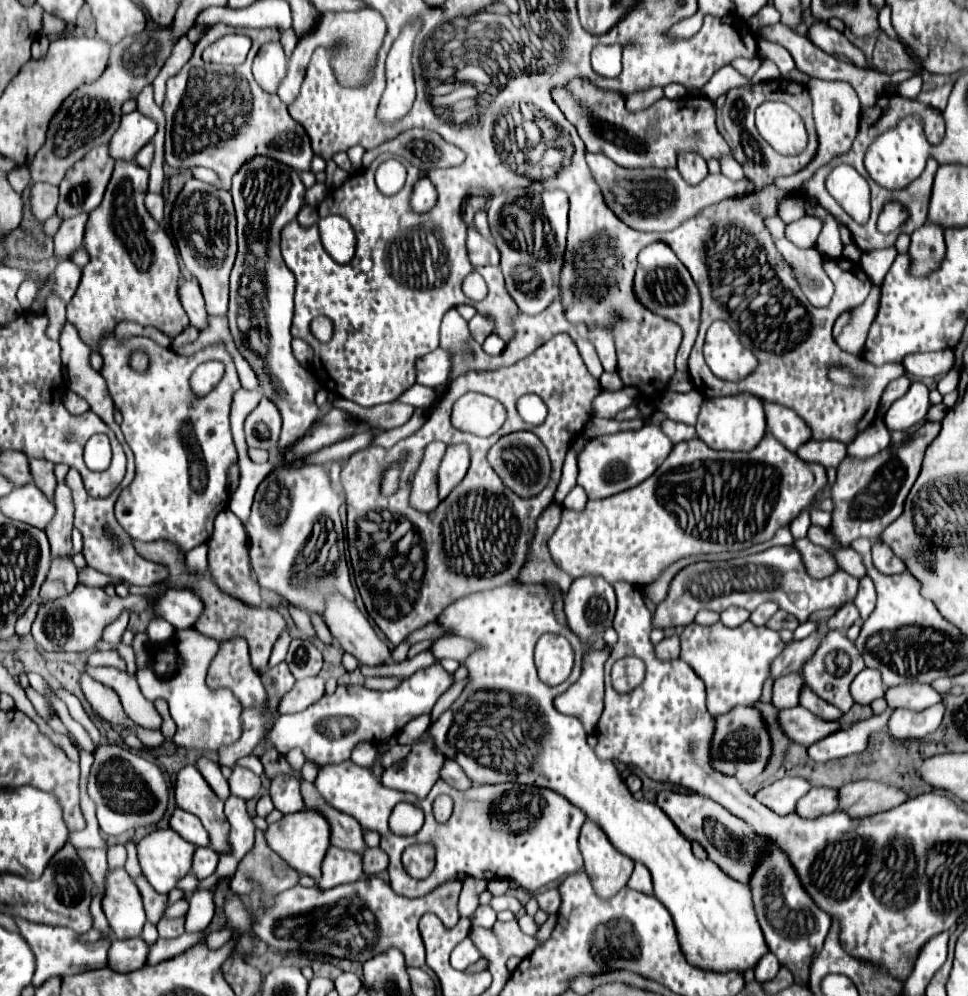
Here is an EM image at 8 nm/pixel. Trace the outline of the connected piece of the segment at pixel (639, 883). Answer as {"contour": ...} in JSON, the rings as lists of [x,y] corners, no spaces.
{"contour":[[[635,862],[635,870],[633,870],[627,886],[629,886],[629,888],[635,888],[635,890],[639,890],[639,892],[645,892],[645,894],[653,894],[651,874],[649,874],[649,870],[645,868],[645,864]]]}

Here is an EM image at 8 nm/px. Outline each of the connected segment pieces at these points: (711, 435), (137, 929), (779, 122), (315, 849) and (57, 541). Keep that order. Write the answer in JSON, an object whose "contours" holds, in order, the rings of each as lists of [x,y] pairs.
{"contours":[[[[733,394],[705,400],[697,420],[697,436],[715,450],[753,450],[765,436],[765,408],[763,400],[753,394]]],[[[123,868],[109,870],[103,912],[119,940],[141,936],[147,922],[143,900],[135,882]]],[[[761,104],[757,114],[759,134],[781,154],[799,154],[807,146],[807,132],[799,114],[787,104]]],[[[301,810],[295,814],[287,814],[281,818],[281,822],[275,822],[265,832],[267,844],[301,874],[307,874],[315,880],[321,878],[321,862],[331,846],[331,826],[327,818],[319,810]]],[[[57,482],[53,502],[57,506],[57,514],[47,526],[47,538],[53,554],[71,554],[71,530],[75,518],[75,506],[71,498],[71,488],[65,482]]]]}

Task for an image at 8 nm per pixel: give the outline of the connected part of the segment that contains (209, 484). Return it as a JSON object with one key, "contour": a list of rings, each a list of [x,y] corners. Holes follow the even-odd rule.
{"contour":[[[115,332],[103,334],[99,340],[99,354],[103,356],[103,378],[107,382],[109,394],[115,402],[115,406],[123,414],[121,430],[125,436],[125,442],[135,454],[135,478],[133,482],[121,490],[117,504],[115,504],[115,516],[119,518],[119,524],[131,534],[131,538],[141,540],[141,542],[153,542],[159,538],[167,538],[183,550],[191,550],[201,542],[207,542],[214,528],[215,516],[227,508],[229,504],[229,468],[231,464],[237,462],[237,448],[231,436],[231,422],[229,422],[229,412],[231,412],[231,402],[233,394],[241,388],[237,370],[233,364],[231,354],[225,350],[225,344],[211,344],[205,346],[203,350],[191,354],[191,356],[179,356],[171,348],[163,348],[155,344],[149,338],[117,338]],[[133,350],[147,350],[151,356],[151,364],[147,372],[137,374],[127,366],[127,356]],[[207,360],[217,360],[225,364],[225,376],[221,382],[205,396],[197,396],[191,390],[189,378],[195,372],[195,368]]]}

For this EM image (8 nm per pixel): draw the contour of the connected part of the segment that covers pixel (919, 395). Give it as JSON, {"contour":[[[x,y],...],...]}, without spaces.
{"contour":[[[913,382],[905,396],[891,404],[885,414],[885,424],[891,432],[907,432],[911,426],[919,424],[929,410],[929,390],[921,382]]]}

